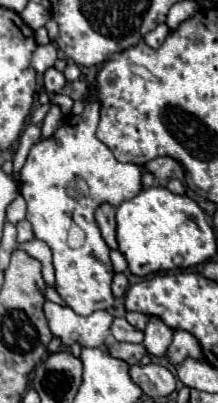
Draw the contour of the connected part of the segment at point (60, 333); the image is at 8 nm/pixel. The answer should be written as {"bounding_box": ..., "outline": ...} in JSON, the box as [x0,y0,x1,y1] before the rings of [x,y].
{"bounding_box":[45,301,113,347],"outline":[[[51,301],[45,303],[45,315],[53,337],[59,337],[63,345],[79,343],[83,347],[103,345],[113,321],[107,311],[95,311],[87,317],[81,317],[71,307],[61,307]]]}

